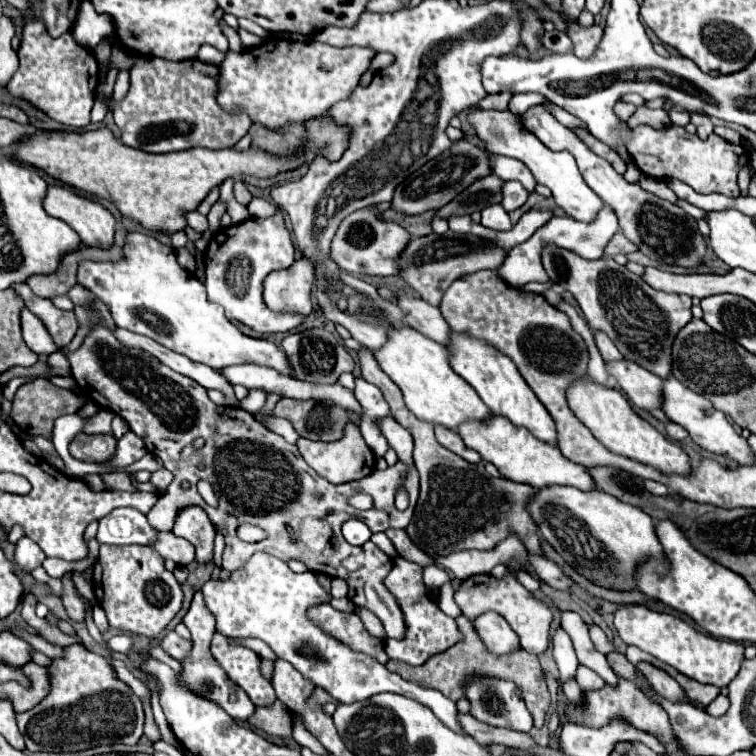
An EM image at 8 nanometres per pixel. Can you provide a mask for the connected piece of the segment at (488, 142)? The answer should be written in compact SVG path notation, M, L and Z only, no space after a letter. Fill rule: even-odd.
M471 110L467 120L475 128L475 132L477 132L481 144L485 146L485 150L489 150L491 154L501 154L501 156L511 156L511 158L521 160L533 172L535 180L539 184L547 186L553 192L557 206L563 208L565 214L569 214L569 216L573 216L575 220L581 220L581 222L595 220L603 202L585 184L585 180L581 178L581 174L577 170L575 158L569 152L549 150L537 136L533 136L529 130L525 130L525 126L521 124L521 118L511 114L509 110L503 110L503 112L501 110Z

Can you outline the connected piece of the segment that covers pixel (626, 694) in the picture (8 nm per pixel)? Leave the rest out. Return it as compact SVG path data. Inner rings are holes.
M619 678L619 686L617 686L617 688L605 686L603 690L597 690L597 692L585 692L585 708L583 708L583 710L577 710L573 704L569 704L569 718L571 718L575 724L583 724L583 726L591 726L591 728L605 726L605 724L607 724L609 720L613 720L613 718L625 718L627 722L631 722L631 724L637 726L639 730L645 730L645 732L657 736L667 750L681 752L681 750L677 748L675 738L671 736L669 718L667 718L665 710L663 710L661 706L653 704L649 698L645 698L645 694L643 694L633 682L629 682L629 680L621 680L621 678Z

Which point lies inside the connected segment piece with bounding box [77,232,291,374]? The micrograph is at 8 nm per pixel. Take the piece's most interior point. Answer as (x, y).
(149, 293)

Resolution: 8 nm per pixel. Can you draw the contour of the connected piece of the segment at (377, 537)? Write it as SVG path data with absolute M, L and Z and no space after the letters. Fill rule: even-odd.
M379 532L379 534L373 534L371 536L371 542L375 544L375 546L379 546L389 558L397 558L397 552L395 552L395 548L389 544L389 538L383 534L383 532Z

